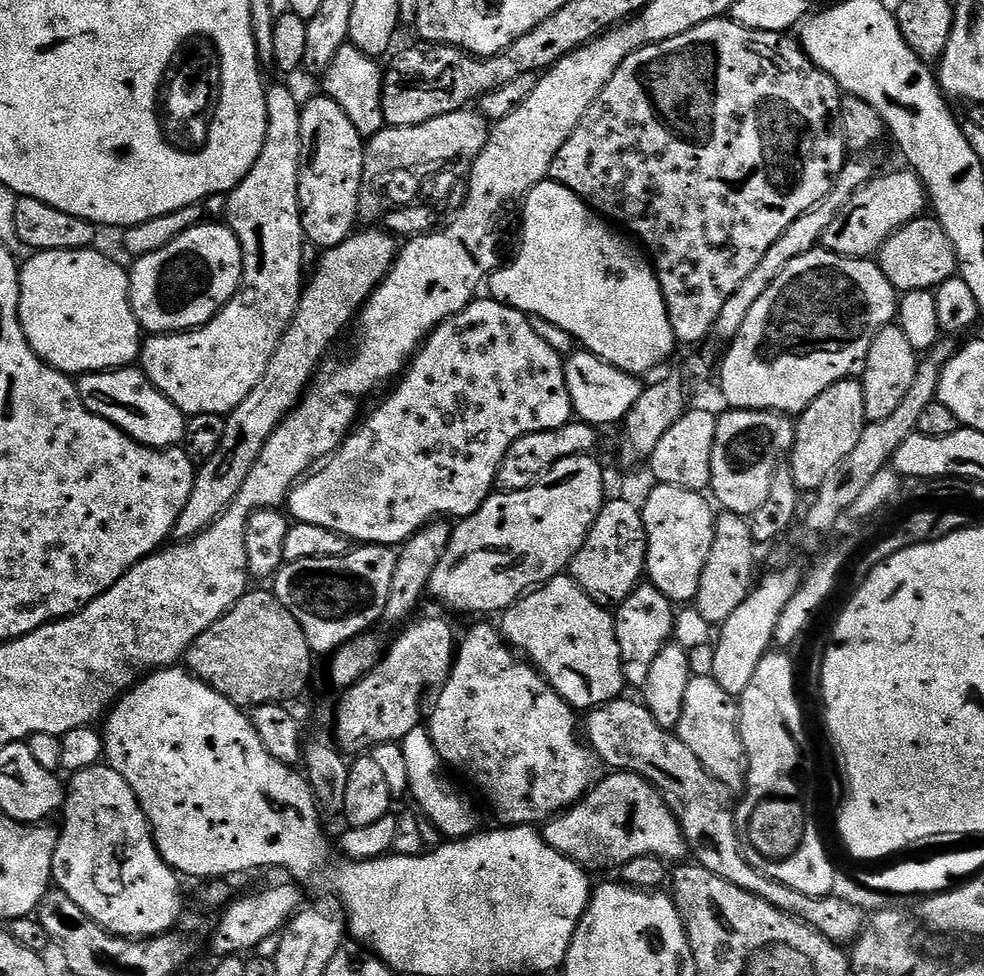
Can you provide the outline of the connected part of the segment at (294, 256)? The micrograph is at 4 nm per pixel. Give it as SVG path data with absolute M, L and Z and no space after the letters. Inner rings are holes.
M276 84L266 91L266 110L268 111L268 129L258 162L242 178L233 192L226 196L226 224L238 238L242 246L244 276L240 279L240 291L209 324L202 328L193 328L186 332L152 334L143 341L138 357L139 367L146 378L162 395L170 398L174 406L185 417L198 414L218 414L227 417L258 386L278 342L296 317L300 305L300 293L306 283L306 265L303 260L303 246L306 243L302 218L300 217L300 199L298 182L302 167L302 104L284 84Z

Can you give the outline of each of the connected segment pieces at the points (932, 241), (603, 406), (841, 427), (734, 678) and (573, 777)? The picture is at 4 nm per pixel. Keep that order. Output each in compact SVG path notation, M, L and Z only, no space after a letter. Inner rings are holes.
M935 218L911 220L909 224L899 228L880 247L878 263L882 274L886 274L888 281L900 294L914 290L934 290L958 272L954 242L946 238L946 230L942 230Z
M579 351L564 360L566 386L570 390L573 413L585 424L619 425L634 406L634 402L638 402L638 398L644 392L645 385L642 383L641 377L631 376L629 372L618 370L613 364L606 363L593 352Z
M849 378L842 382L834 382L830 390L818 394L814 402L801 412L796 425L796 441L790 453L790 467L794 474L794 482L801 493L812 494L826 482L826 477L834 471L834 466L842 462L858 446L858 438L862 438L864 419L864 391L860 380Z
M780 568L769 576L761 575L752 593L746 598L746 602L742 602L742 606L738 606L738 610L734 610L734 614L730 614L730 618L726 618L726 622L719 625L720 637L714 640L714 670L711 676L716 679L718 686L722 686L722 690L726 690L726 694L738 698L744 693L746 686L750 686L750 678L754 678L754 670L758 670L758 662L762 662L762 658L768 655L773 647L778 618L782 610L786 610L786 602L794 598L801 583L801 573L796 573L792 568Z
M476 624L462 636L448 680L438 695L432 717L426 720L428 735L441 761L449 769L457 768L488 799L489 806L500 815L501 825L543 825L578 803L601 779L601 762L578 731L577 713L509 647L497 625Z

